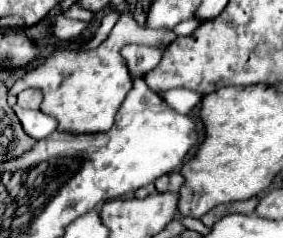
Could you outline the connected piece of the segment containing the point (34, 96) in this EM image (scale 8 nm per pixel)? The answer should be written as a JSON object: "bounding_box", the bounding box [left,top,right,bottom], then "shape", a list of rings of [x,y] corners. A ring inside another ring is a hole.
{"bounding_box":[17,88,43,110],"shape":[[[29,88],[29,90],[25,90],[25,92],[21,92],[21,94],[17,96],[17,104],[19,104],[19,106],[23,106],[23,108],[33,108],[33,110],[39,108],[41,100],[43,100],[41,90],[33,90],[33,88]]]}

